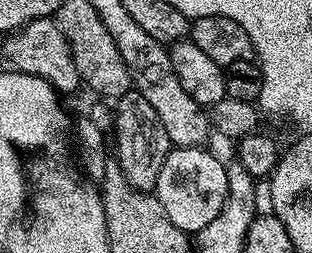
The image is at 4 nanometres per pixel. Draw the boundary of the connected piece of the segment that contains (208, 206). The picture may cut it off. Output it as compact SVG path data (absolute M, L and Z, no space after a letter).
M198 147L196 149L170 148L167 159L163 163L163 171L157 180L155 190L156 196L160 197L161 204L167 211L167 219L175 223L175 227L186 231L198 231L206 228L219 213L223 210L224 200L228 197L227 169L226 162L221 162L213 153L208 153L208 148Z

